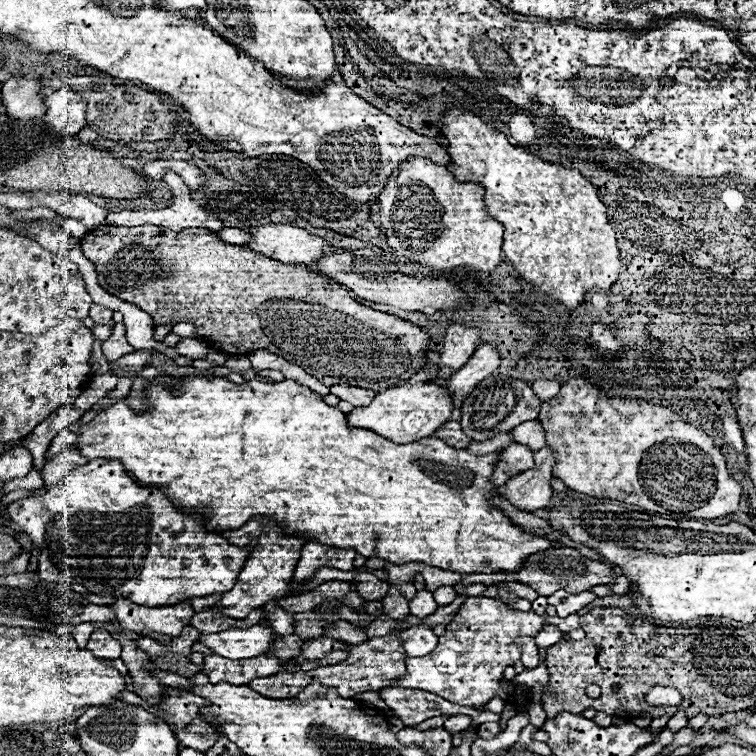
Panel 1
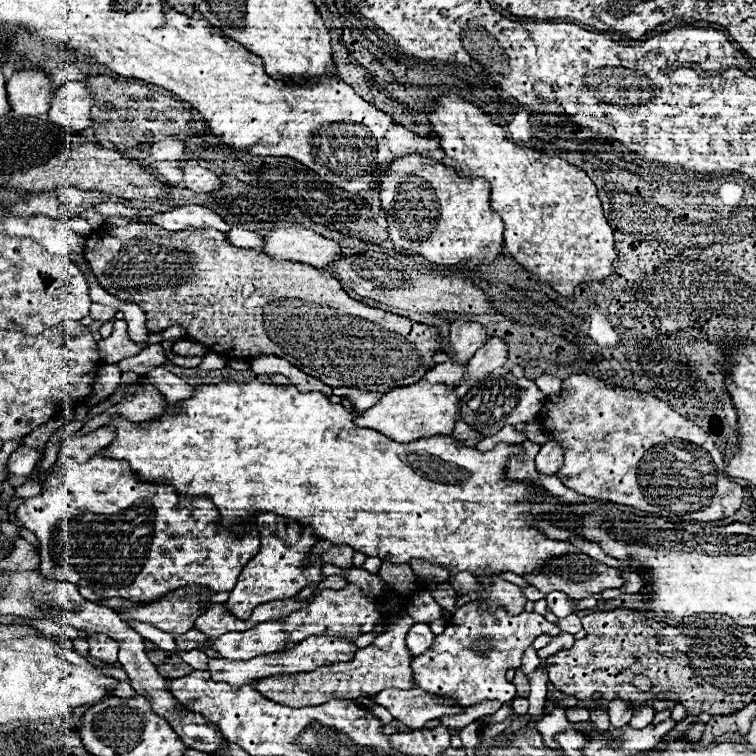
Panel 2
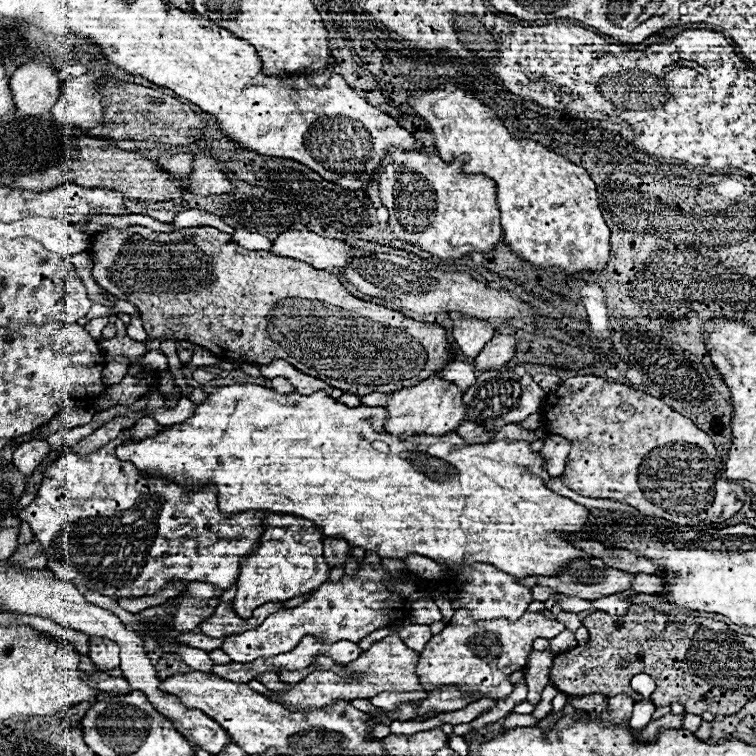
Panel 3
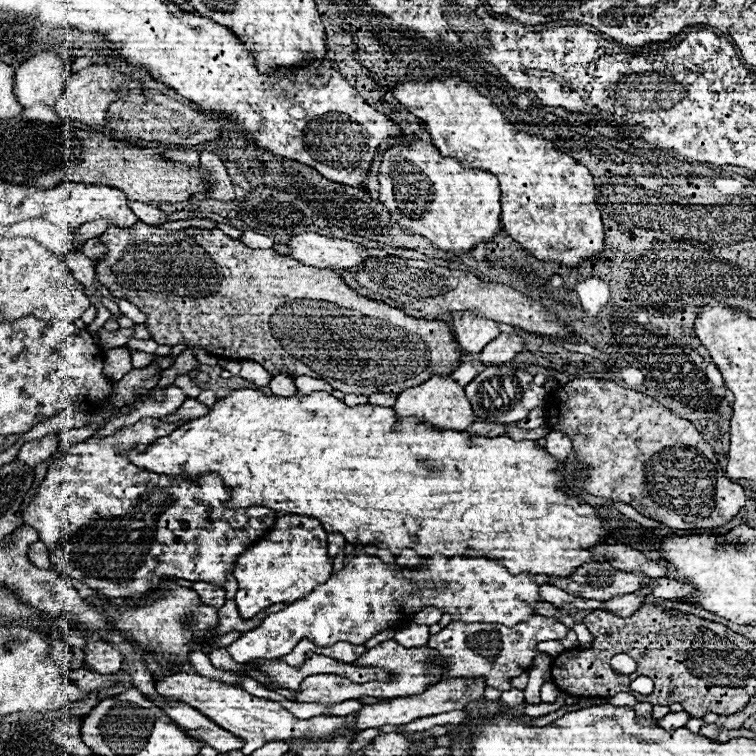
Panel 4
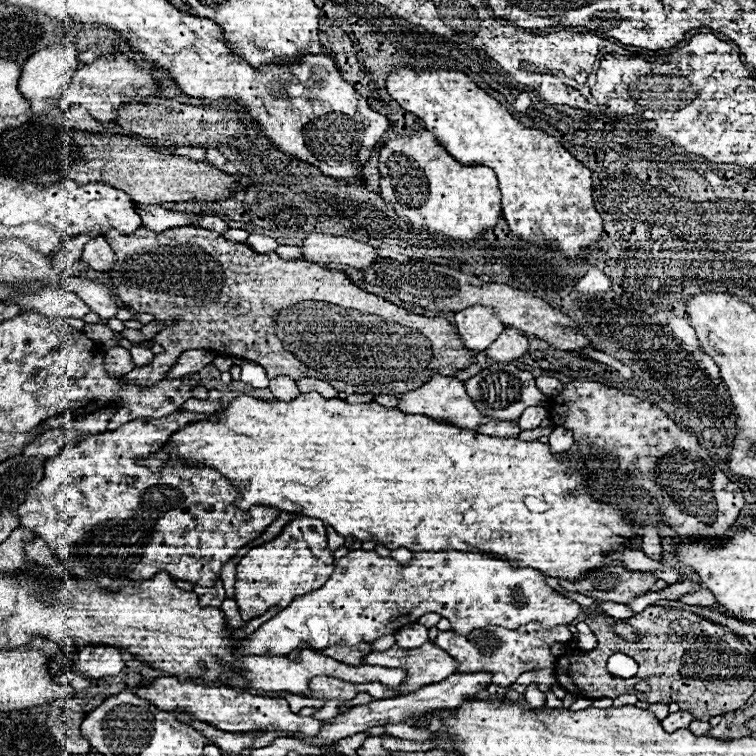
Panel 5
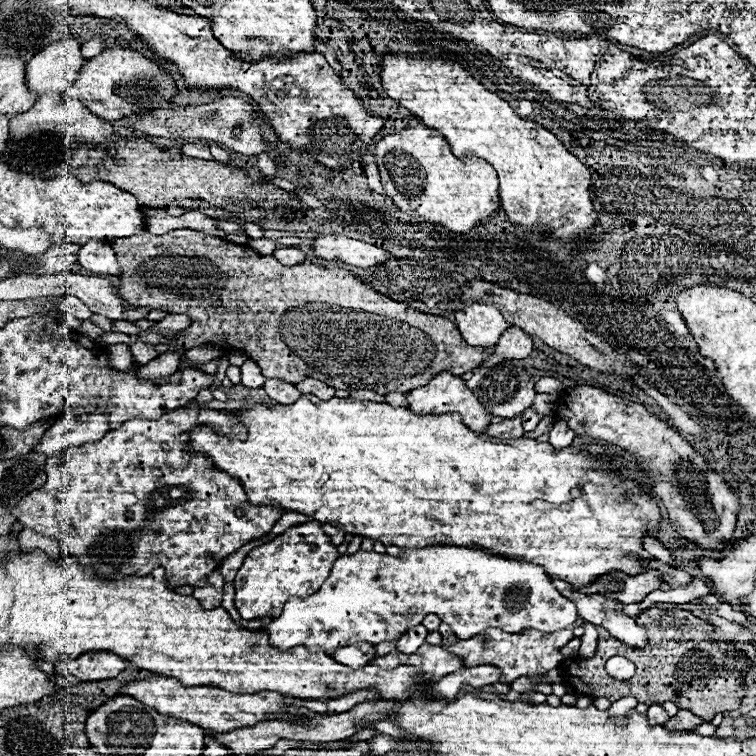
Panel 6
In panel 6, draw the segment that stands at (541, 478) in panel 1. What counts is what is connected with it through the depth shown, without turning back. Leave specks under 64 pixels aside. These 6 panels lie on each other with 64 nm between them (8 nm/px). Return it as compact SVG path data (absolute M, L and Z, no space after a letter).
M558 420L550 430L550 444L556 450L562 450L562 448L568 448L572 440L574 440L574 432L564 424L564 420Z

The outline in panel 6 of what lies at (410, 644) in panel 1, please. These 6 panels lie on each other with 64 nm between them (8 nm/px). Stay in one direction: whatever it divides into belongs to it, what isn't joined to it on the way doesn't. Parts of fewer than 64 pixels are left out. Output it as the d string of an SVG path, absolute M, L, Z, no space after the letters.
M418 624L418 626L414 626L412 630L408 630L406 634L402 634L396 640L396 648L400 652L404 652L404 654L412 654L412 652L416 652L424 644L426 636L428 636L428 630L422 624Z

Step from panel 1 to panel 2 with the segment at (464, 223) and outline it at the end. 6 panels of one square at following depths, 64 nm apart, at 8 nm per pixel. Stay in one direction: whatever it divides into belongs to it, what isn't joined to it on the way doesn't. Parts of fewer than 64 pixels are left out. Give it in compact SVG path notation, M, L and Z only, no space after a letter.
M408 154L390 164L380 192L390 240L398 244L396 250L402 250L402 254L416 254L440 266L454 266L470 260L492 264L498 258L504 224L490 208L490 184L486 180L460 178L452 168L436 160Z

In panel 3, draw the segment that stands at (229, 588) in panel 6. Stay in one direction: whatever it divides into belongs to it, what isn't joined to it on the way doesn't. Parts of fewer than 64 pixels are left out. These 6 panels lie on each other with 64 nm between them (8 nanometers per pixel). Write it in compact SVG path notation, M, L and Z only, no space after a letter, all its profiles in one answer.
M220 602L216 606L214 614L200 622L198 630L206 636L212 636L212 638L224 638L228 634L240 634L240 632L246 632L248 628L256 628L270 614L280 612L280 610L284 610L282 602L268 602L268 604L262 604L262 614L254 614L252 618L246 620L246 618L240 618L234 614L230 602Z

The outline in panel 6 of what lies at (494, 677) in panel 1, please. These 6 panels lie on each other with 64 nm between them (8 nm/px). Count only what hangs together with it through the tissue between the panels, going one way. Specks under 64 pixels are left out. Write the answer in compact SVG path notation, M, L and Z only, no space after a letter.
M486 628L484 632L466 638L466 640L458 640L454 644L442 642L442 648L456 656L460 656L464 660L464 668L474 668L474 666L484 666L484 664L492 664L496 668L502 670L500 682L502 684L512 684L516 678L520 676L530 676L530 674L542 674L546 670L558 668L560 660L564 660L564 656L560 654L560 648L566 646L570 640L574 638L574 632L564 628L560 632L540 632L534 628L524 628L518 634L508 634L508 632L500 632L500 628Z

